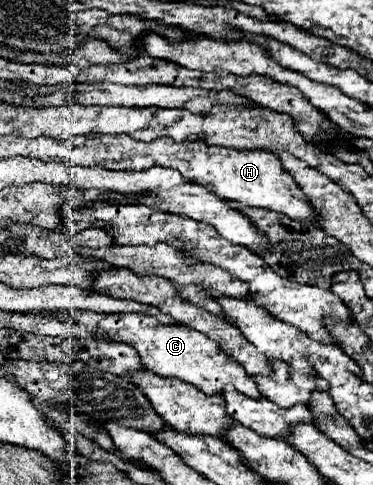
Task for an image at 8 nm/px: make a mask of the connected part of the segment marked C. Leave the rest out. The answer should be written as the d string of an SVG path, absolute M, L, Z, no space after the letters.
M54 311L54 313L46 313L46 315L60 317L60 319L66 319L70 323L82 323L92 333L104 333L106 331L114 341L122 341L122 343L132 345L138 351L142 365L160 377L180 379L184 383L198 387L200 391L204 391L208 395L220 395L226 385L232 385L236 391L240 391L252 399L262 397L256 381L248 373L244 373L242 365L236 363L236 359L228 357L228 353L224 353L216 345L216 341L212 341L210 337L204 337L204 333L194 331L186 325L162 325L154 317L138 315L138 313L104 315L104 313L94 313L94 311L72 311L72 313Z

